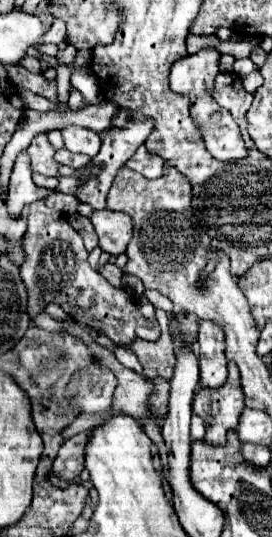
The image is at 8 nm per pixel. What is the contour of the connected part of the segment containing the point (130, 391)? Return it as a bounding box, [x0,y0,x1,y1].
[65,322,169,478]

